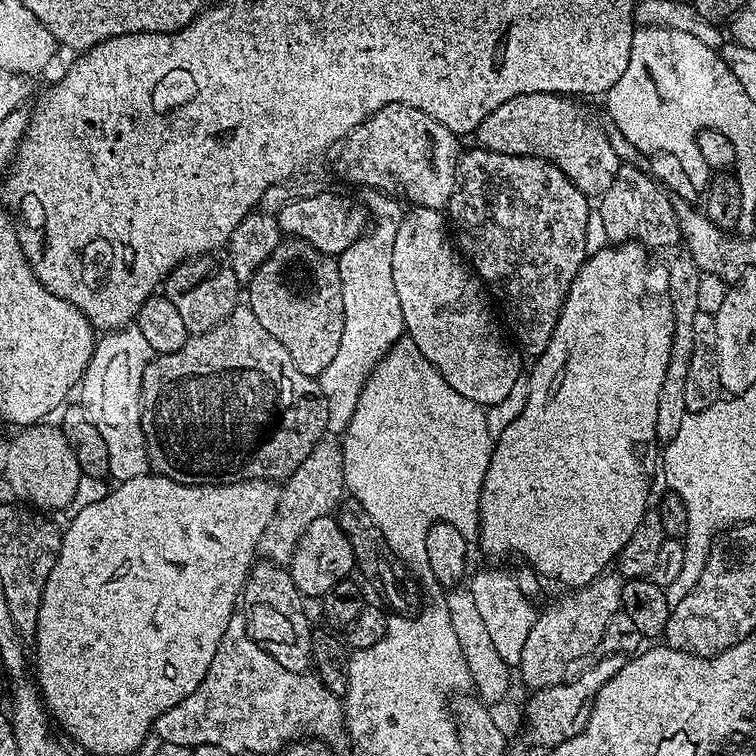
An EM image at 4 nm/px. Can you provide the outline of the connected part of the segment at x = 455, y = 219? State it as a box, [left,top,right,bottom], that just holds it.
[446,146,590,358]

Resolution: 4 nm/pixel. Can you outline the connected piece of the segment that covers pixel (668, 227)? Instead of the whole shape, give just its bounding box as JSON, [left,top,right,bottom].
[598,163,680,250]

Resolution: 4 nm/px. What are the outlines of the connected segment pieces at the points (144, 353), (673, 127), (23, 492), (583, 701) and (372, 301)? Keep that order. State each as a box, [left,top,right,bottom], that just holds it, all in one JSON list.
[[78,326,153,483],[606,25,742,158],[4,423,83,512],[524,654,625,749],[319,188,405,433]]

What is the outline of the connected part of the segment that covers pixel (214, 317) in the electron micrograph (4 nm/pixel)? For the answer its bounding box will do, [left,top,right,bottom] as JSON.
[162,251,242,334]

